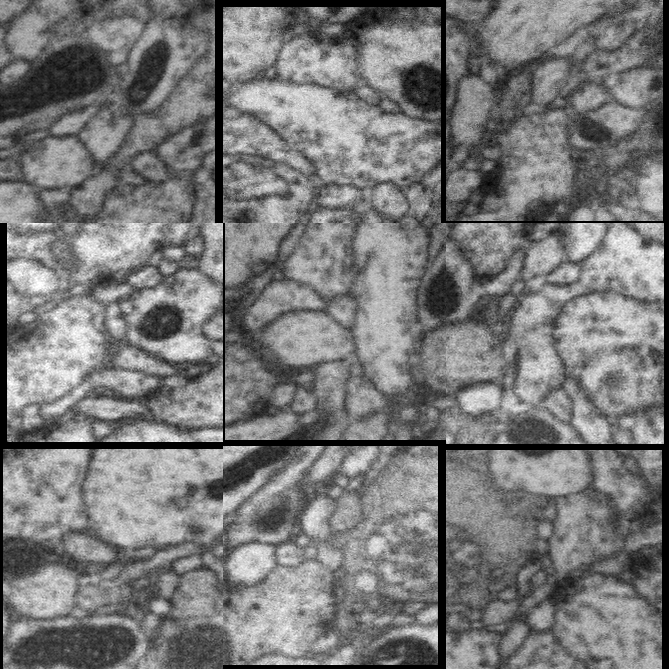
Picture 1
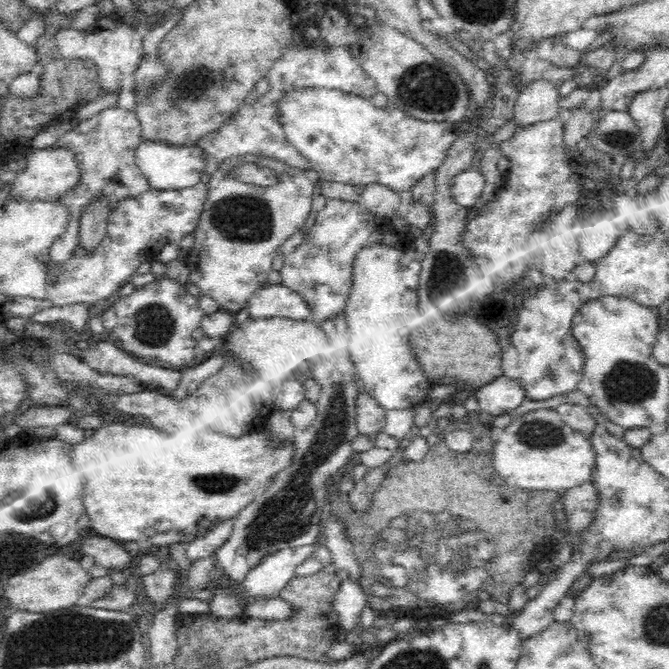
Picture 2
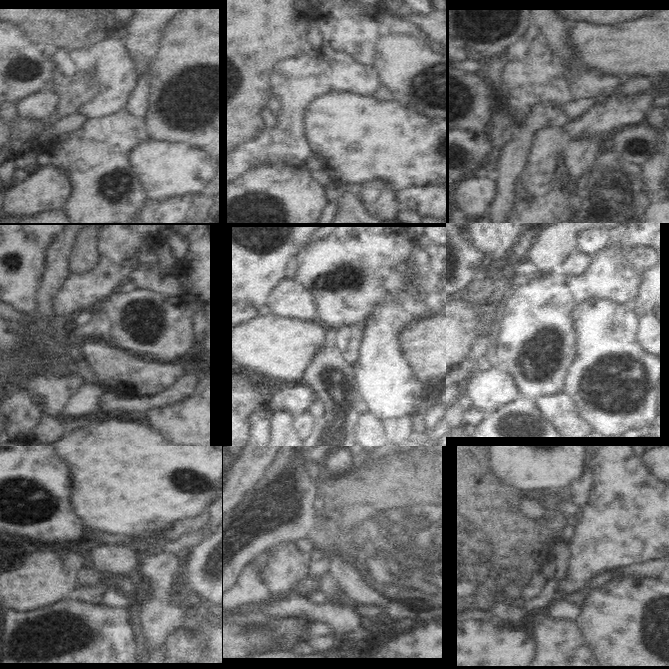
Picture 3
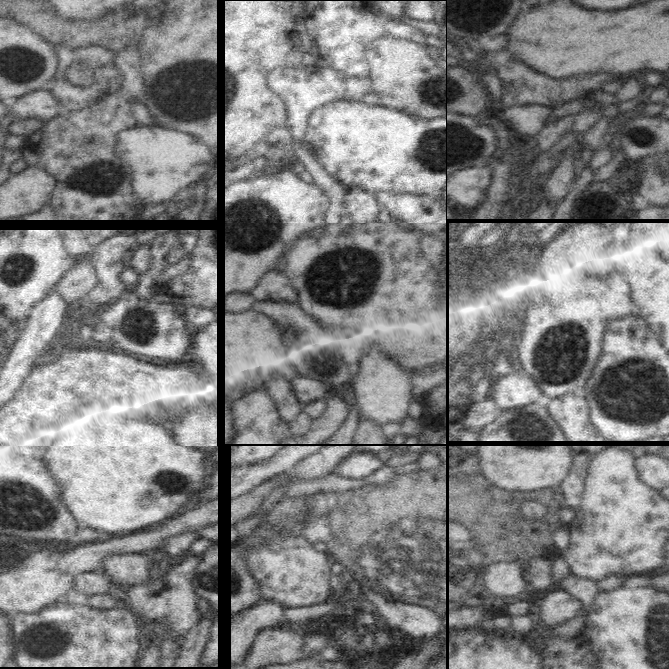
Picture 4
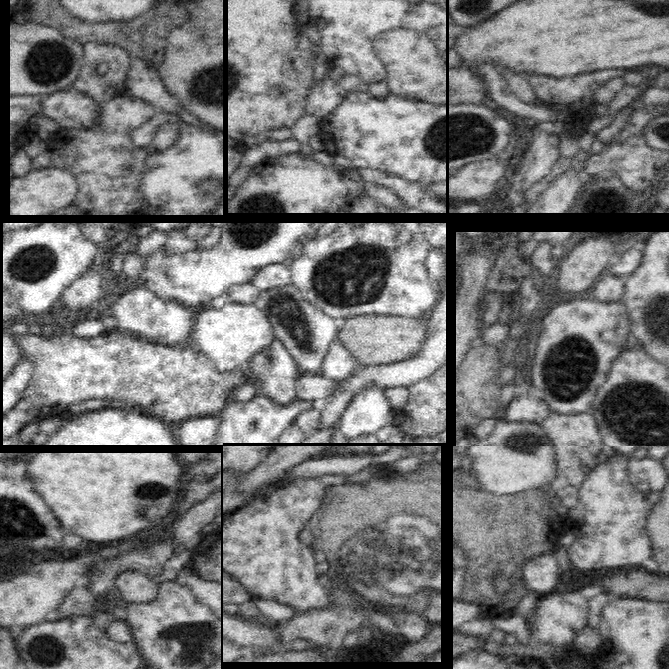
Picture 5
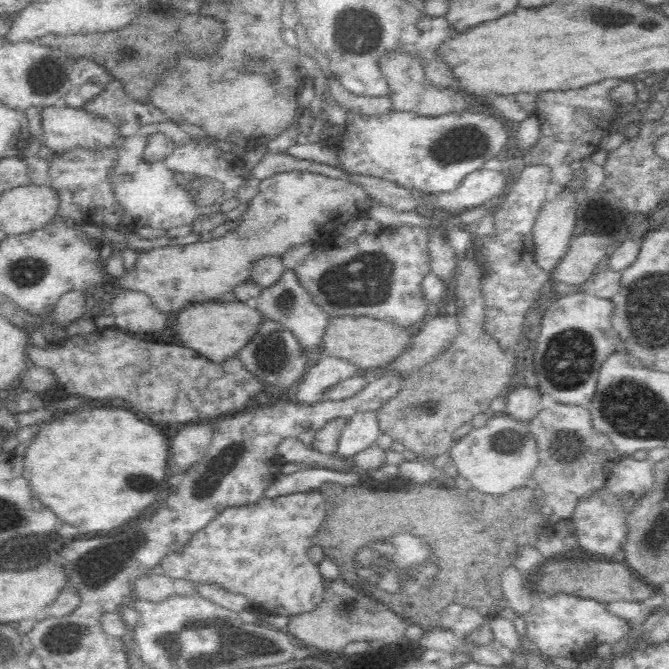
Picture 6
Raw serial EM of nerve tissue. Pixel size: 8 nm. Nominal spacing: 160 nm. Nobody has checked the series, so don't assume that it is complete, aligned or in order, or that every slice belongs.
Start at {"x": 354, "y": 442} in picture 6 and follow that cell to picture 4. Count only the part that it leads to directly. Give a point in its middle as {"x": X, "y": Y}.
{"x": 382, "y": 390}

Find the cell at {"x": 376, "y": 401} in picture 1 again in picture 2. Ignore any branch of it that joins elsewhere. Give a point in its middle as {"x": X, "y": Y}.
{"x": 370, "y": 418}

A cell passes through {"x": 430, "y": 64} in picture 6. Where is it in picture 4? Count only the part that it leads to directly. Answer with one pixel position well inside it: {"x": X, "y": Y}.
{"x": 341, "y": 25}

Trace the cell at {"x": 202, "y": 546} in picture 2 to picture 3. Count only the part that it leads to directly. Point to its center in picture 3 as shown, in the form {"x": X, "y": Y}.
{"x": 255, "y": 459}

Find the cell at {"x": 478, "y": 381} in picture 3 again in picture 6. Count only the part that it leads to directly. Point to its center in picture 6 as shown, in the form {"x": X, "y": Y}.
{"x": 522, "y": 405}

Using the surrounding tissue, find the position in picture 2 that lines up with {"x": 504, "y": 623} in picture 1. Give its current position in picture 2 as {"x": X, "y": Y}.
{"x": 518, "y": 616}

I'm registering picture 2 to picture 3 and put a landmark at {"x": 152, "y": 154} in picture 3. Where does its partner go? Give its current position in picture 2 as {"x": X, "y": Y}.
{"x": 151, "y": 148}

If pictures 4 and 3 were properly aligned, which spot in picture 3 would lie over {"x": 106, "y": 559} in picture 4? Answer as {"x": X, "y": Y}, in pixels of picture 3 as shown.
{"x": 105, "y": 558}

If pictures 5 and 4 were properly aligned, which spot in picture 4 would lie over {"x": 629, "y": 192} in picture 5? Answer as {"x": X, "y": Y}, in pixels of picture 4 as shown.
{"x": 622, "y": 199}

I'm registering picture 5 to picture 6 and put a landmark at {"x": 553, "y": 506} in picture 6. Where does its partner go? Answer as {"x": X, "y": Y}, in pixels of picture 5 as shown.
{"x": 560, "y": 506}

